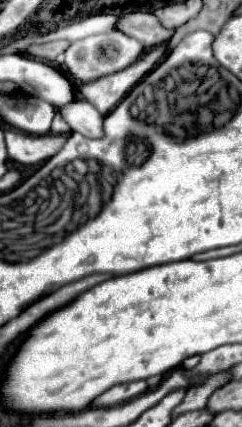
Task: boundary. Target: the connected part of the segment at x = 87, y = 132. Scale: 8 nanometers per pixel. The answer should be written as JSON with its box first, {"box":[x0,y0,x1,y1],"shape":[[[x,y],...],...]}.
{"box":[59,99,103,137],"shape":[[[75,99],[75,101],[59,107],[59,115],[65,119],[65,123],[73,131],[77,131],[85,137],[101,137],[103,117],[97,113],[97,109],[93,109],[93,105],[89,105],[89,101]]]}

